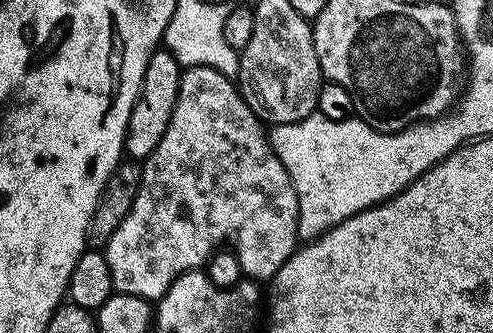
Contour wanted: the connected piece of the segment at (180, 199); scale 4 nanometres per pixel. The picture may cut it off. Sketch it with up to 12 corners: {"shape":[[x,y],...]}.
{"shape":[[187,67],[104,249],[157,302],[223,246],[269,282],[298,195],[231,77]]}

